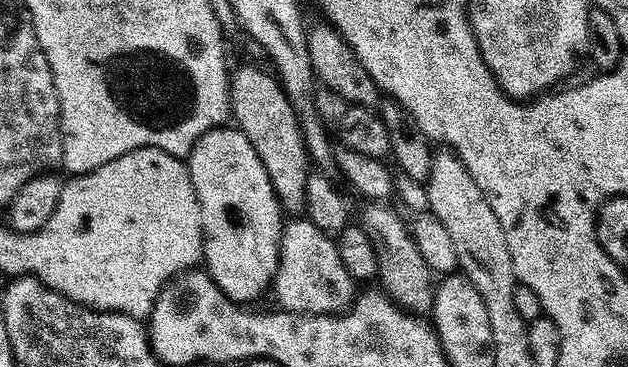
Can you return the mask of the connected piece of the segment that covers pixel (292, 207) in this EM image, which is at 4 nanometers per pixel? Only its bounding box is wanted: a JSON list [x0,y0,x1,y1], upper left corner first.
[229,64,311,214]

